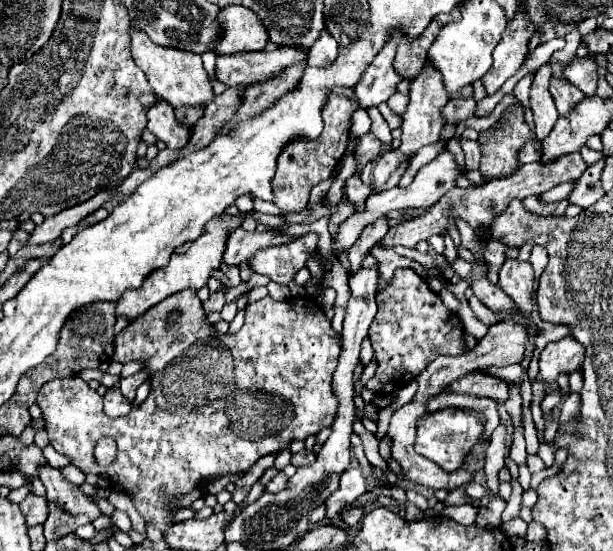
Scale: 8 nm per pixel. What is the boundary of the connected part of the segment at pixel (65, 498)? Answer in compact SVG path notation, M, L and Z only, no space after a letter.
M46 465L44 469L40 469L40 481L46 487L46 499L56 503L60 509L64 509L70 515L88 515L90 521L98 519L102 513L96 507L96 503L92 503L84 493L80 493L80 489L76 485L72 485L70 481L66 481L60 473L60 469L54 469L50 465Z

